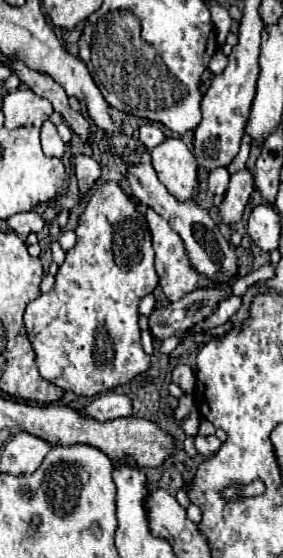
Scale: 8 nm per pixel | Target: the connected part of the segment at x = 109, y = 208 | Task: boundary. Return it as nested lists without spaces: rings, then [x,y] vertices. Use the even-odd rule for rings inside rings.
[[[105,181],[89,199],[77,223],[77,243],[67,251],[65,263],[57,271],[53,291],[39,295],[27,305],[25,327],[37,355],[37,367],[45,381],[73,391],[75,395],[97,395],[149,369],[149,355],[141,347],[137,325],[137,303],[159,285],[155,271],[155,253],[145,215],[137,211],[137,199],[127,195],[119,183]]]

